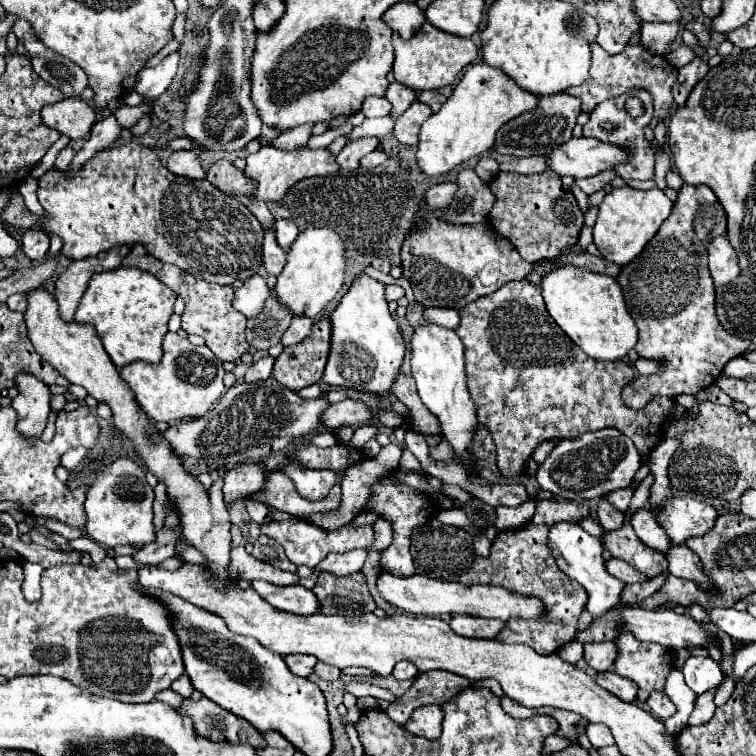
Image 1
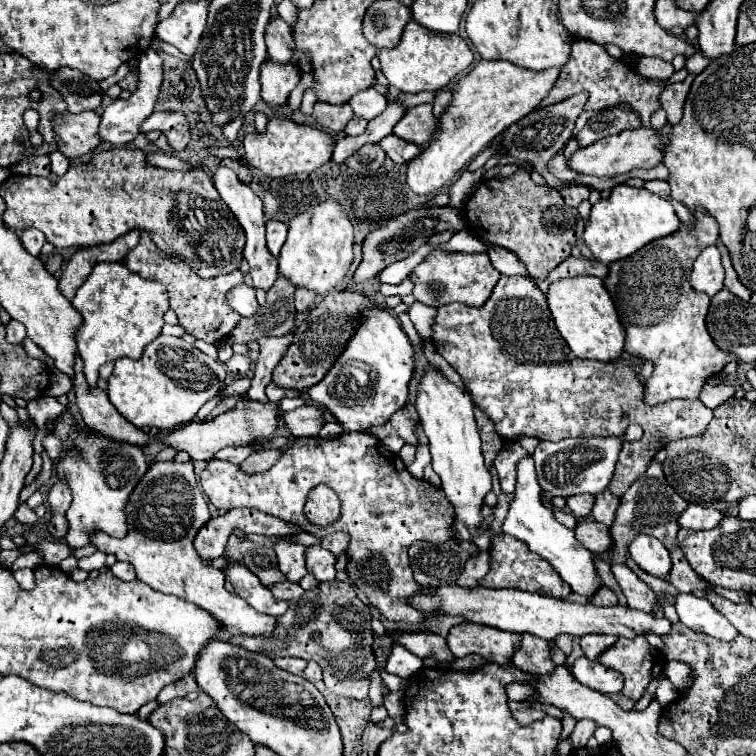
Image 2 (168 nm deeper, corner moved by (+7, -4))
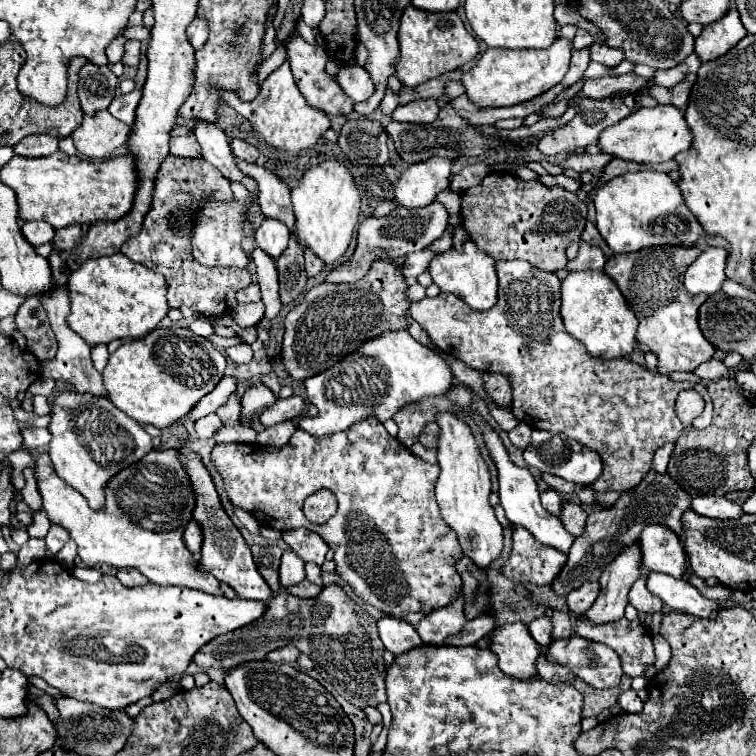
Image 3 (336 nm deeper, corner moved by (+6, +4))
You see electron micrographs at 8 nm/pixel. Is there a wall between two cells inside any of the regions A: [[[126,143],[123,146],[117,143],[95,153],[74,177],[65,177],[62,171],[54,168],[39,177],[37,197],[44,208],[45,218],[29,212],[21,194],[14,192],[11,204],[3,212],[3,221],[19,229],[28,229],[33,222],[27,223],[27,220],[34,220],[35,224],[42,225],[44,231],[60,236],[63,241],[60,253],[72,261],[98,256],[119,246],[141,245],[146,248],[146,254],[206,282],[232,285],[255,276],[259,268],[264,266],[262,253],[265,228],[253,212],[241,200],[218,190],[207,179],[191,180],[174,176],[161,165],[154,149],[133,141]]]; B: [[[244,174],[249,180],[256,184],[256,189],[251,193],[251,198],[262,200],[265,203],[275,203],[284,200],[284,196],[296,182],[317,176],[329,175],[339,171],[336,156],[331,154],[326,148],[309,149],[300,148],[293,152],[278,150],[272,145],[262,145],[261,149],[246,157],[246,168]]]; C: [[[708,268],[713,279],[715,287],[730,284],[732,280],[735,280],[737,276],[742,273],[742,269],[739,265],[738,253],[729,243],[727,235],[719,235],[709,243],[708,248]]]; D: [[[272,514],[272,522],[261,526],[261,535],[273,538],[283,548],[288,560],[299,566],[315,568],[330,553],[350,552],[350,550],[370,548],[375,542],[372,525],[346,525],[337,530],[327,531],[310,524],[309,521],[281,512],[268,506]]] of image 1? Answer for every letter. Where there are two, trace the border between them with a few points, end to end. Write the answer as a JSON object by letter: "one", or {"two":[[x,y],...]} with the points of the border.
{"A":"one","B":"one","C":"one","D":"one"}

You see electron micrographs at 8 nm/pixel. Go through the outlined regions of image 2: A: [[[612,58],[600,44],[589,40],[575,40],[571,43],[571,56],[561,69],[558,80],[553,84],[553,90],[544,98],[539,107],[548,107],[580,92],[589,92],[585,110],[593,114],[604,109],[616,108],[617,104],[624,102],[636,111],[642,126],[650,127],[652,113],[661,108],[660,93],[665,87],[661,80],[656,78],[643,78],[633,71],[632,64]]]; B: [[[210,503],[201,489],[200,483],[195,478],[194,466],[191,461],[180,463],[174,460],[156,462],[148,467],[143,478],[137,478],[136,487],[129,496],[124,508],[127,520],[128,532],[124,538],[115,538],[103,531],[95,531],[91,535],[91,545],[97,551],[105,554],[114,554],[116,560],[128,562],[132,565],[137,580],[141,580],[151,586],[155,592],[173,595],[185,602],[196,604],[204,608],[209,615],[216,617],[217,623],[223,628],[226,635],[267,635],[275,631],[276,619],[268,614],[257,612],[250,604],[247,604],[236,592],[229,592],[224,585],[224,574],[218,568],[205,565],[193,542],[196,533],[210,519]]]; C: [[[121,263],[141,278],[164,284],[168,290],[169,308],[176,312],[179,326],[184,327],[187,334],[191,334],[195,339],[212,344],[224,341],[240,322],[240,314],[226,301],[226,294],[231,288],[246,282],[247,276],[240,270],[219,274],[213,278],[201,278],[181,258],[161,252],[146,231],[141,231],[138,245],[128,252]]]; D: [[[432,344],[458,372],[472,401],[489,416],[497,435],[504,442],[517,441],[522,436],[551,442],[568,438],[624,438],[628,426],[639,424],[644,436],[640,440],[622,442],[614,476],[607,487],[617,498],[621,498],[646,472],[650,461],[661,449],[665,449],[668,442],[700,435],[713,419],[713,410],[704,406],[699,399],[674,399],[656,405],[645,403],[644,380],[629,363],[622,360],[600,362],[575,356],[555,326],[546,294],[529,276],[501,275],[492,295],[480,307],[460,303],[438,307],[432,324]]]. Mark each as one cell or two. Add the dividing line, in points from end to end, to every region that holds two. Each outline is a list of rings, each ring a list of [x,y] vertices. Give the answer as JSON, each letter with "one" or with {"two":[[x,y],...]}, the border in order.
{"A":"one","B":"one","C":"one","D":"one"}

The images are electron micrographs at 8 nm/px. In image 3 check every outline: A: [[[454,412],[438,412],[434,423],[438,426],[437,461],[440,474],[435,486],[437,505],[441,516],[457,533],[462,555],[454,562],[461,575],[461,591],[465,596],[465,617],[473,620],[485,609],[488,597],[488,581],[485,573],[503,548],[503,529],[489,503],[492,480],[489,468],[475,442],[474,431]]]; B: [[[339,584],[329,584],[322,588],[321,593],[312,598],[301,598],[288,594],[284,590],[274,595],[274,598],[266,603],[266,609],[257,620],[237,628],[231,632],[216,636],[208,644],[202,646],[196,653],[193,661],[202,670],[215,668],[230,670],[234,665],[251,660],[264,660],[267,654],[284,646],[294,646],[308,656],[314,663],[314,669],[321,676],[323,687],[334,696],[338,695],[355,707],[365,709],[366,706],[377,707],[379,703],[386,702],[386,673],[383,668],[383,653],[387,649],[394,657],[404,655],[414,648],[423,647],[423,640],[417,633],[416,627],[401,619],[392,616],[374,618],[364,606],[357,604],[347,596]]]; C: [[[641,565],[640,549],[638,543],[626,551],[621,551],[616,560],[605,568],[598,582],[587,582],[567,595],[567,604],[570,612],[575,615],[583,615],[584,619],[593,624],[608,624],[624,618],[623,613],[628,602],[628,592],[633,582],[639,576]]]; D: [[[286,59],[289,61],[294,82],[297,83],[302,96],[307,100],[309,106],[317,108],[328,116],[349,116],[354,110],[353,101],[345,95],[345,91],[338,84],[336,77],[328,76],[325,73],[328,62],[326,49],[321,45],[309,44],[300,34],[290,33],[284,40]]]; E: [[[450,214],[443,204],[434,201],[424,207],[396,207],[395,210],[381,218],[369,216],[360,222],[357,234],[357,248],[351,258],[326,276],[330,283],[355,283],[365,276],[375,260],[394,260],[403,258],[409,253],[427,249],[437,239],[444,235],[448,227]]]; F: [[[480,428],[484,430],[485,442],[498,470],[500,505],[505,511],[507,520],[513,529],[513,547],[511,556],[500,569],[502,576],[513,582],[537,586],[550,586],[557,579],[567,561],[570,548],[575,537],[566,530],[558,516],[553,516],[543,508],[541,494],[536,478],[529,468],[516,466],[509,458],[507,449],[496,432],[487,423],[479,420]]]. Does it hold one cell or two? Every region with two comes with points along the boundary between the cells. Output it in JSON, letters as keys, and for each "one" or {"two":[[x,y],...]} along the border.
{"A":{"two":[[462,555],[468,555],[484,572]]},"B":{"two":[[378,619],[376,621],[376,628],[385,649]]},"C":{"two":[[598,580],[600,587],[598,596],[583,615]]},"D":"one","E":"one","F":{"two":[[514,527],[521,525],[545,546],[552,547],[559,552],[562,551],[567,555]]}}

